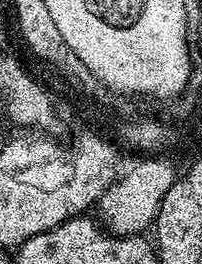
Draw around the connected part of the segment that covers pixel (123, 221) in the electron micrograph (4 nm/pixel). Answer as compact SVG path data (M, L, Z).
M144 156L137 166L132 166L128 171L121 173L119 177L113 181L108 187L108 191L96 201L94 210L98 215L99 221L102 223L105 231L109 234L117 236L140 236L145 233L144 229L151 227L155 223L158 216L158 208L162 204L162 200L166 196L166 192L170 192L170 188L176 182L178 170L175 170L170 163L167 162L167 157L164 156Z

